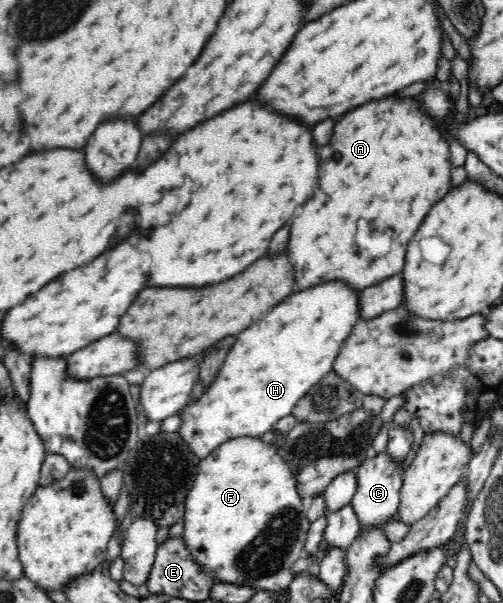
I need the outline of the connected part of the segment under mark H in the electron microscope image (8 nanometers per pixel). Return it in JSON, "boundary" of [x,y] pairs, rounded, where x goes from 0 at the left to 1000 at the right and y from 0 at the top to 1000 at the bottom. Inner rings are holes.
{"boundary":[[[652,468],[592,488],[581,486],[521,521],[517,531],[497,537],[491,547],[477,551],[429,630],[412,640],[414,647],[390,667],[356,683],[362,695],[356,721],[378,740],[382,753],[402,765],[457,726],[537,723],[547,715],[549,700],[579,687],[612,647],[662,615],[684,567],[714,532],[714,484],[710,478],[688,478],[680,468]]]}

